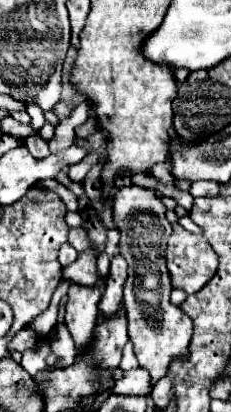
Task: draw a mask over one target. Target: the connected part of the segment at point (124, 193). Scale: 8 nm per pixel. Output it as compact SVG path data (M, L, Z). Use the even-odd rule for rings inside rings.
M137 185L121 187L113 199L113 219L121 233L121 255L129 263L129 277L123 293L123 305L129 319L129 341L133 343L139 367L149 371L151 385L167 375L173 359L189 357L189 341L193 335L191 319L179 307L169 303L171 283L163 251L171 235L171 223L165 219L165 211L159 193Z

